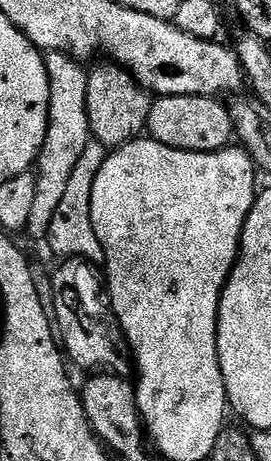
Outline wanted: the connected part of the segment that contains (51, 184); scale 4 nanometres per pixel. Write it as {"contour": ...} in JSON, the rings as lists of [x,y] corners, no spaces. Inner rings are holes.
{"contour":[[[48,52],[47,74],[49,75],[49,127],[45,131],[45,143],[39,152],[37,162],[37,196],[33,199],[33,211],[29,215],[26,236],[46,238],[49,223],[53,223],[53,211],[65,196],[73,167],[81,159],[85,147],[92,141],[87,110],[87,74],[88,70],[76,61],[70,53]]]}

